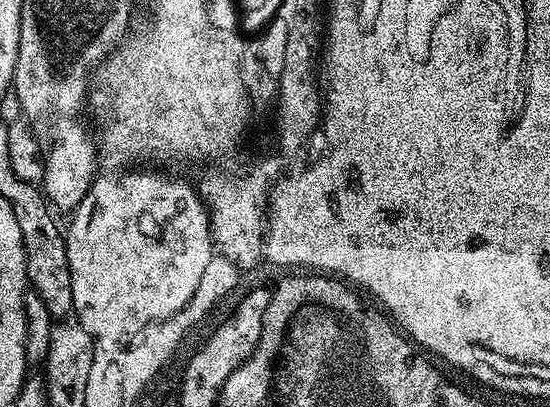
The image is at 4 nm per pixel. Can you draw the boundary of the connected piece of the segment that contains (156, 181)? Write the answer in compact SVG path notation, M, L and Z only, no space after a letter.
M126 170L123 176L102 176L95 179L94 184L88 190L88 194L78 204L72 213L74 221L70 229L65 229L66 249L68 250L68 266L72 274L72 302L76 306L76 314L80 326L88 330L95 341L102 346L126 346L137 341L142 333L153 322L161 322L170 319L180 311L183 304L194 297L196 286L200 286L200 278L204 269L208 266L215 253L214 237L210 227L210 214L203 197L198 196L182 180L173 180L170 176L149 176L146 172L134 172L138 170Z

